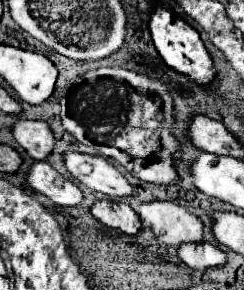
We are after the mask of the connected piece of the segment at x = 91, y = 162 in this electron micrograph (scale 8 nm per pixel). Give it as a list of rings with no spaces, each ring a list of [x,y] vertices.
[[[66,150],[62,154],[62,160],[72,178],[82,182],[90,190],[98,190],[110,198],[128,196],[134,192],[128,180],[104,156]]]

